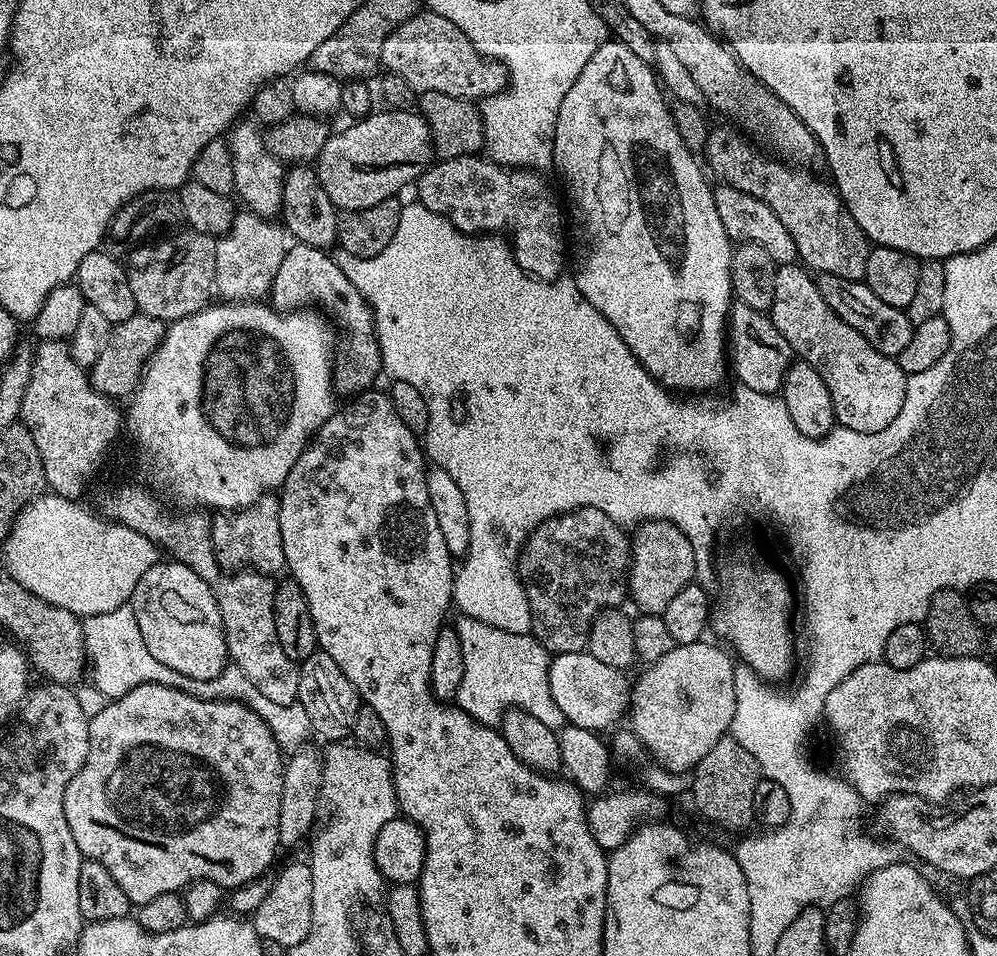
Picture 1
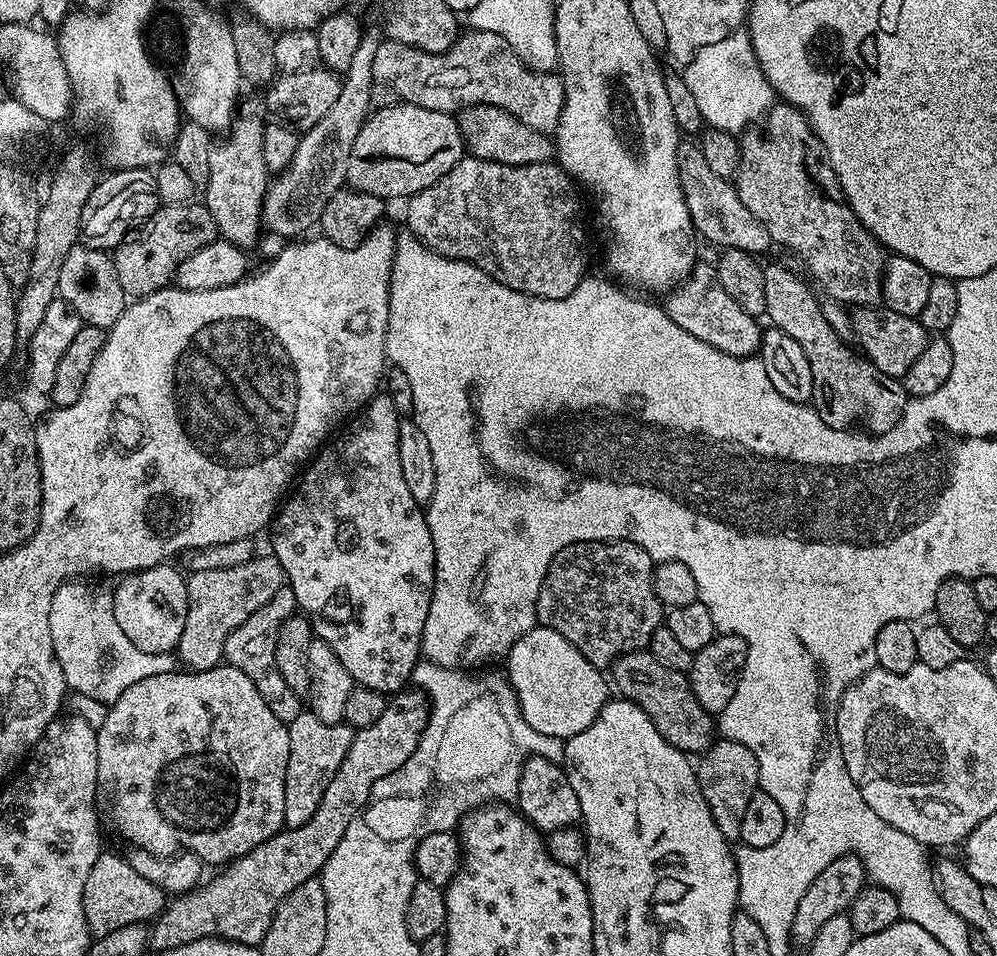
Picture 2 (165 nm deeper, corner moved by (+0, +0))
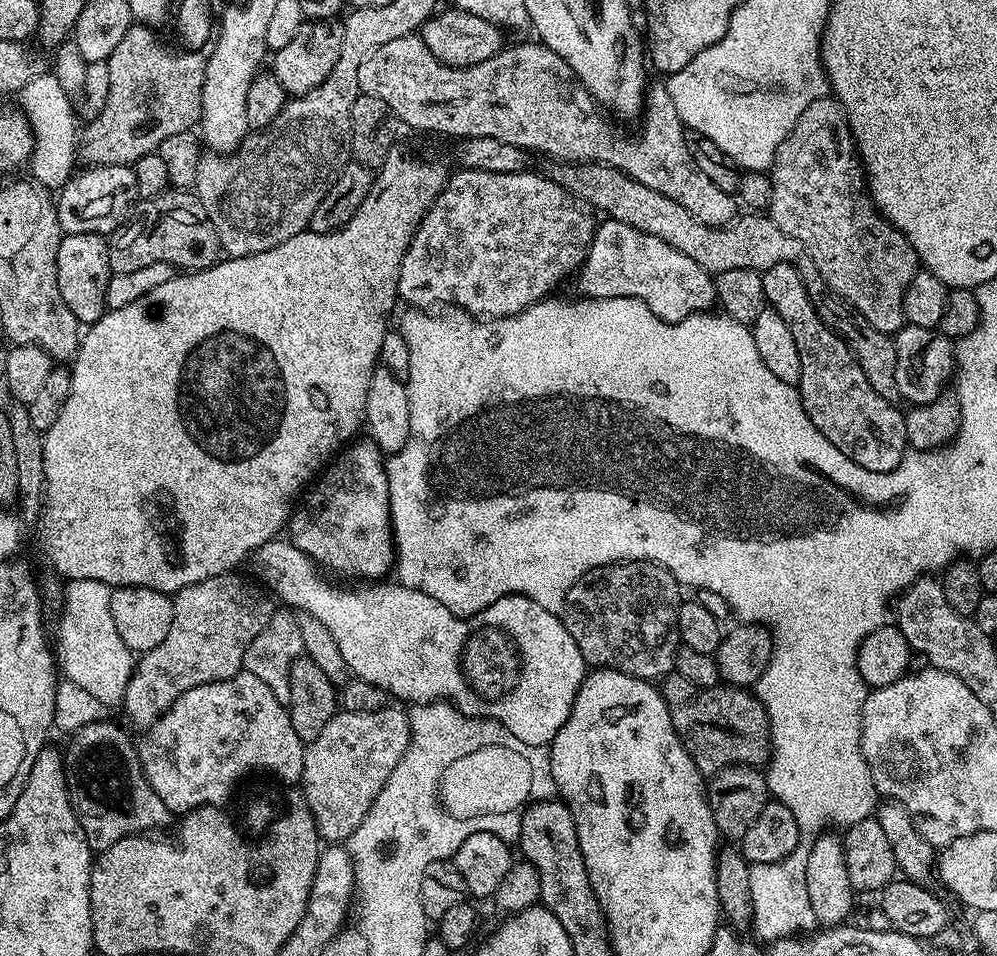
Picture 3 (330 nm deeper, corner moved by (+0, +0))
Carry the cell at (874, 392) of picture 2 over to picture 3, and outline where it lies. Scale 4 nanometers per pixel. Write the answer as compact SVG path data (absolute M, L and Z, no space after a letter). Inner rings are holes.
M793 264L770 266L770 270L762 274L762 290L767 307L773 308L778 318L786 322L790 335L794 338L794 346L798 346L798 362L802 362L798 391L810 422L814 422L814 426L818 426L818 430L822 430L824 437L834 442L834 446L838 446L838 450L842 450L846 458L850 458L856 464L861 464L866 470L871 472L894 470L894 466L898 466L898 462L909 447L904 412L896 409L897 405L893 401L882 398L882 394L878 394L878 390L874 390L870 382L866 382L866 374L862 374L862 366L858 366L846 342L837 332L830 330L830 326L822 322L822 318L818 318L818 310L814 310L806 294L806 286Z

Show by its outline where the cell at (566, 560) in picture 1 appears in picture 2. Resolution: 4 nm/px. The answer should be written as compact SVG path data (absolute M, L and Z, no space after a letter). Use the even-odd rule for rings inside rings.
M587 540L558 550L550 562L536 603L537 625L562 634L586 662L601 670L611 669L613 662L627 652L647 649L654 630L661 628L665 620L665 606L654 592L654 561L642 546L631 540Z

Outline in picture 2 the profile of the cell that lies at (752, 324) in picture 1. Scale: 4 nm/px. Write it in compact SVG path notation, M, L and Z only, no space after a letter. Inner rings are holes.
M704 262L697 263L688 279L663 297L662 307L675 324L686 330L686 334L694 334L698 342L706 342L714 346L714 350L722 350L731 356L750 356L760 347L761 321L746 314L742 306L722 290L715 271L709 265L707 268Z

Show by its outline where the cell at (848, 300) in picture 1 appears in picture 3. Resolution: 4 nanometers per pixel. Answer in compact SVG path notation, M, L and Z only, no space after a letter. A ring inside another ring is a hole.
M905 323L894 333L894 382L897 393L908 399L909 405L932 404L945 391L944 383L951 381L956 367L954 344L943 332Z

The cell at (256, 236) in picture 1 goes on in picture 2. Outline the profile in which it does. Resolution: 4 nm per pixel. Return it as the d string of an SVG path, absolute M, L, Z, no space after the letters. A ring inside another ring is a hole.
M241 111L237 115L230 131L228 140L213 143L210 150L210 178L202 188L202 202L210 210L210 214L216 223L216 231L223 239L231 244L237 244L239 248L252 250L256 239L262 233L262 217L264 214L264 195L268 193L270 173L266 166L266 158L262 158L262 134L266 120L256 112Z

